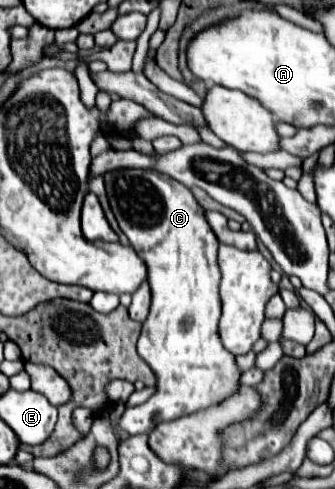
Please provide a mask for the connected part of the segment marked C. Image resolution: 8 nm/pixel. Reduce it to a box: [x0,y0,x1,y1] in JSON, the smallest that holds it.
[105,169,239,435]

